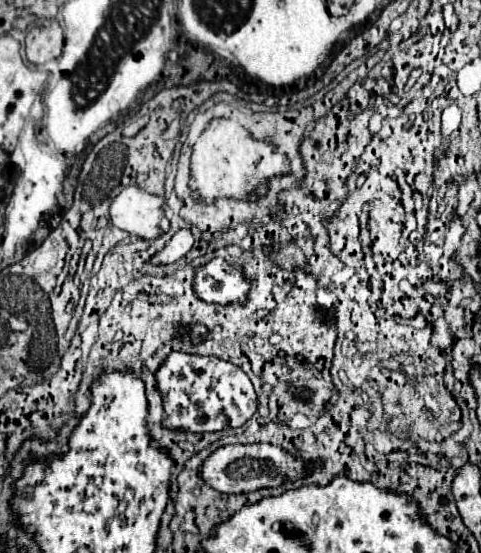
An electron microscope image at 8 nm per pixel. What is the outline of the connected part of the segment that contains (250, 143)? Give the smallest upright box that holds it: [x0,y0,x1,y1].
[188,119,292,203]

